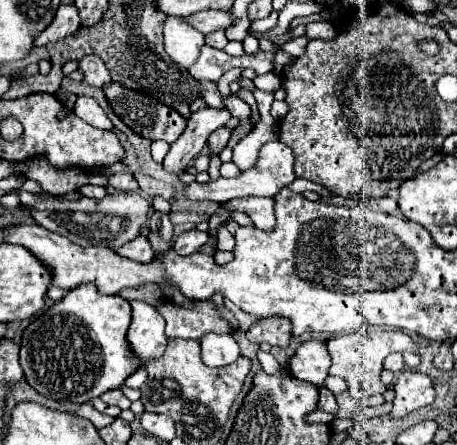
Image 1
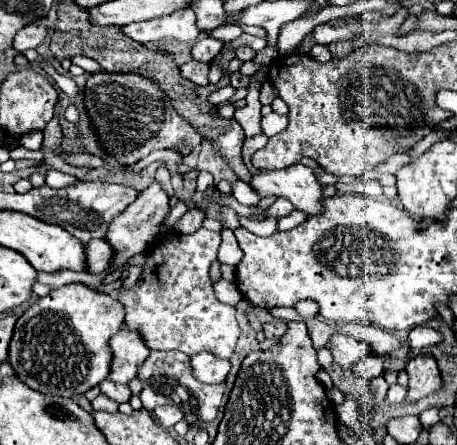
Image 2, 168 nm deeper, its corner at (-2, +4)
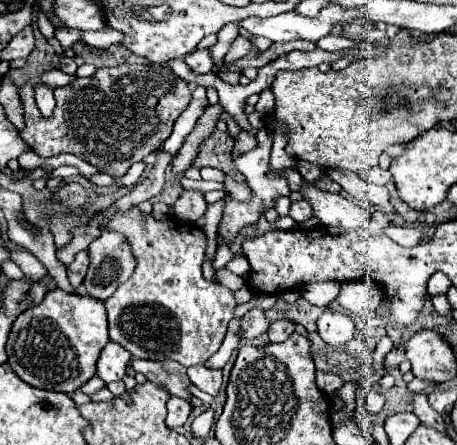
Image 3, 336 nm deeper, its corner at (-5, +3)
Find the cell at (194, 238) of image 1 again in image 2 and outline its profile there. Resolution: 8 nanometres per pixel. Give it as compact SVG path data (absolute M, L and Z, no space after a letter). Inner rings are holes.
M199 208L189 210L189 212L185 212L185 216L175 224L175 230L177 230L179 234L193 234L193 232L197 232L197 230L201 228L203 218L205 218L205 212L203 212L203 210L199 210Z

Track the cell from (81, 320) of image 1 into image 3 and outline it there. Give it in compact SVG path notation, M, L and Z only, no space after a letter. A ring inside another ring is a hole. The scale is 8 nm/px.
M54 289L14 321L6 343L8 365L32 387L72 393L94 377L94 365L108 341L106 309L102 301Z

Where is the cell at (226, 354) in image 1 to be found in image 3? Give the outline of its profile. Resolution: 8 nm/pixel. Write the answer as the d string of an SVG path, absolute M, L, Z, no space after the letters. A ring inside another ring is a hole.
M198 365L198 367L188 369L188 377L198 389L202 389L210 395L218 395L218 389L222 385L222 371L220 369L212 371L212 369L206 369L206 367Z

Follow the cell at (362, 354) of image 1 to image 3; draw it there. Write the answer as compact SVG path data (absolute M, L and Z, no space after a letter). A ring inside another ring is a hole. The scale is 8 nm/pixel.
M326 309L318 317L316 325L318 325L316 333L322 337L324 343L328 343L332 347L342 347L346 341L350 341L354 337L354 323L344 313L336 313L336 311Z

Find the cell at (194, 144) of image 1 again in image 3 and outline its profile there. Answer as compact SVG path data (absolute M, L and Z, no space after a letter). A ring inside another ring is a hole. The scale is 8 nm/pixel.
M102 233L100 237L96 237L88 247L88 257L90 257L90 265L88 265L82 285L86 293L98 301L106 301L116 291L116 287L134 273L134 267L136 267L130 255L130 249L126 247L126 239L114 233Z

